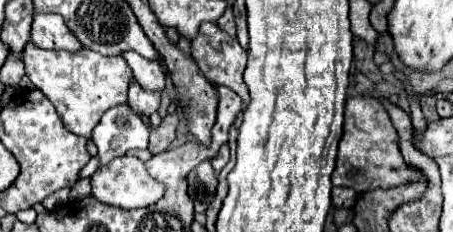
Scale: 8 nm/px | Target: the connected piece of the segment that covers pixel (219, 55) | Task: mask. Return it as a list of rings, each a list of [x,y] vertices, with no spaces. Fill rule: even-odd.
[[[203,23],[201,29],[199,29],[199,35],[195,37],[195,41],[191,43],[191,55],[195,57],[197,65],[199,65],[199,71],[215,85],[225,85],[229,89],[233,89],[241,101],[245,105],[249,105],[251,101],[251,95],[249,95],[249,89],[243,81],[243,71],[247,67],[247,51],[239,45],[237,39],[229,37],[225,31],[221,31],[215,23]]]

